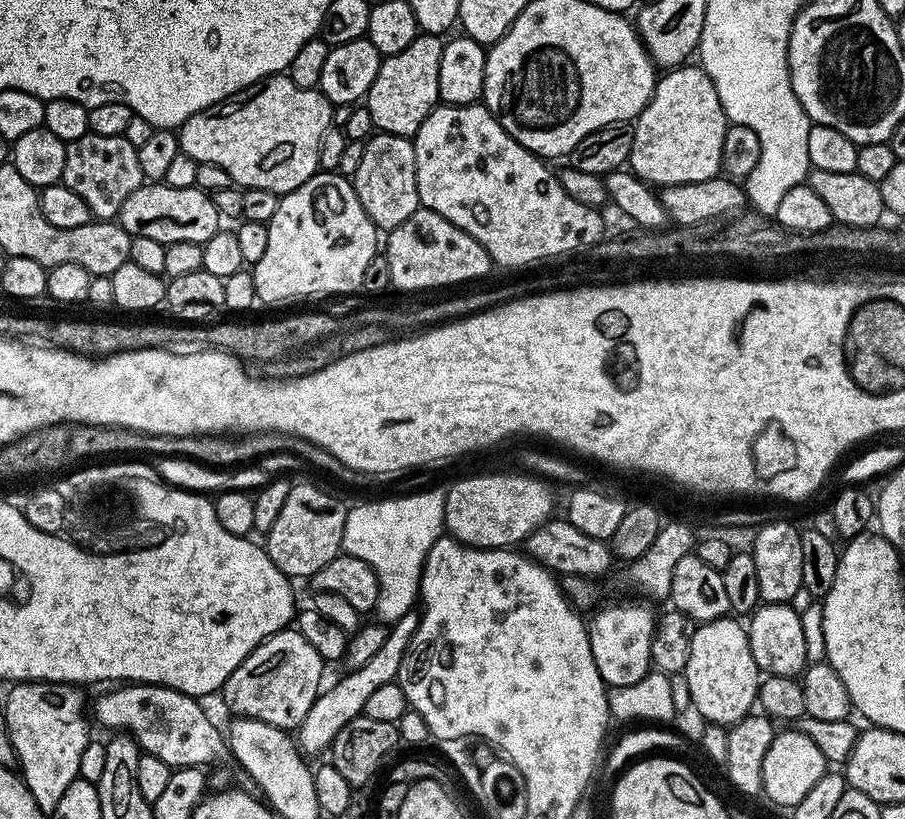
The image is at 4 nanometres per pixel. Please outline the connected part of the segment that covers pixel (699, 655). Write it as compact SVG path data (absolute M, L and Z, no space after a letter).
M739 619L705 620L697 627L682 680L688 683L688 696L707 723L731 726L749 715L757 703L761 679L760 667L750 654L748 629Z

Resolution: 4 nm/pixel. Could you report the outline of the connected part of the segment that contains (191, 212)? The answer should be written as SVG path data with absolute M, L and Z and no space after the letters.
M145 182L138 190L134 190L134 194L130 194L130 198L126 198L126 202L122 202L118 222L132 237L154 238L154 242L163 245L174 242L198 242L203 245L210 238L214 238L214 234L221 231L222 228L220 211L214 206L209 193L198 187L175 188L163 182Z

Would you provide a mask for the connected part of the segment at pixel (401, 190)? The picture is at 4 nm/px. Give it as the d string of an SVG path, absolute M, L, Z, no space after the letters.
M381 131L369 136L362 150L362 163L350 179L353 190L358 194L358 202L362 202L362 210L366 210L377 229L391 230L402 226L406 218L422 207L418 198L414 146L409 137Z

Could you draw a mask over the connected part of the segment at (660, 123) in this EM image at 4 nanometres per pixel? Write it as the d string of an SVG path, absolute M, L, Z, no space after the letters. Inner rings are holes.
M677 66L665 71L656 81L650 102L634 121L634 142L628 155L627 167L649 186L702 182L721 175L722 172L722 138L726 138L730 123L728 114L718 98L718 90L714 90L714 82L710 82L703 68L688 67Z

